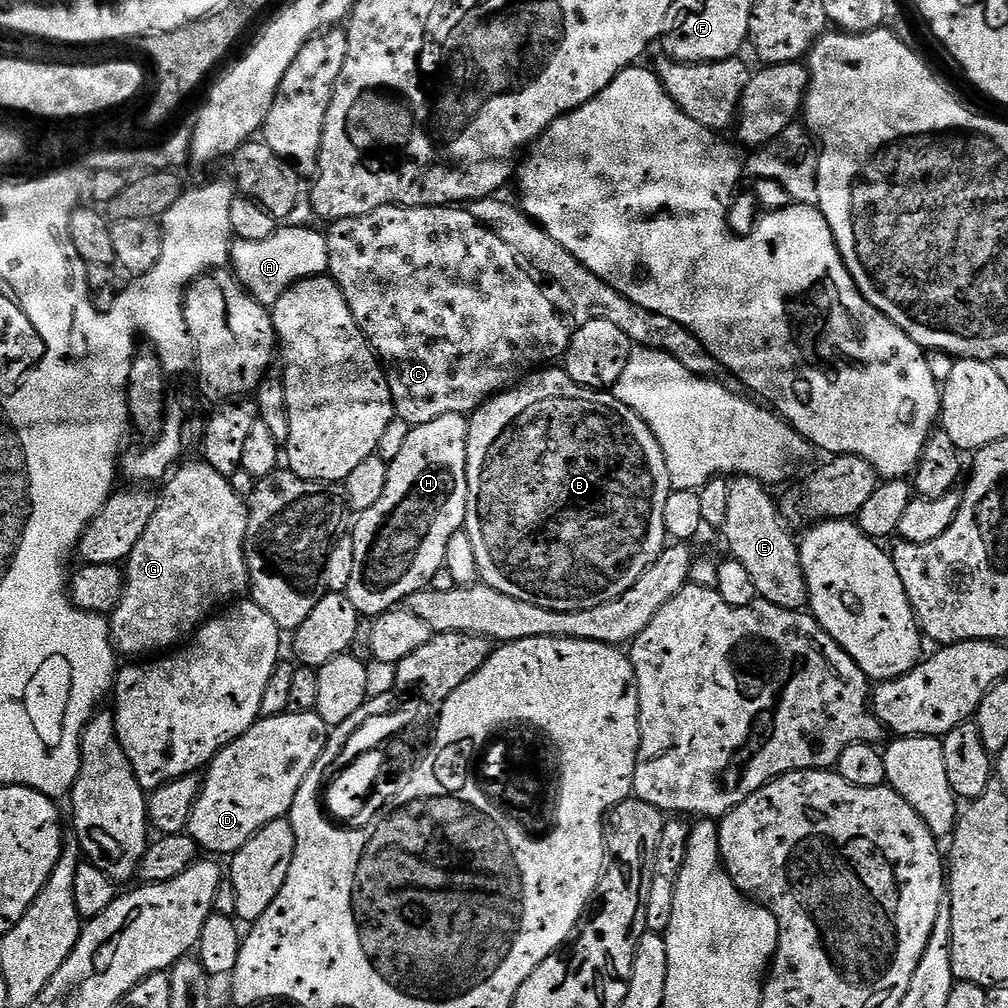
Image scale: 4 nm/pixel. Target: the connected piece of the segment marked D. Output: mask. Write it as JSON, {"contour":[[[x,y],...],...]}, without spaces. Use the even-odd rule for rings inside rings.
{"contour":[[[283,712],[280,716],[265,716],[257,719],[255,722],[248,725],[247,728],[241,732],[240,736],[232,744],[227,744],[215,758],[212,759],[211,764],[208,765],[206,771],[202,776],[202,783],[200,785],[200,797],[196,799],[194,810],[190,814],[190,822],[188,823],[186,832],[194,838],[197,849],[206,851],[208,854],[216,854],[212,852],[221,852],[224,858],[231,857],[232,853],[242,850],[242,846],[246,846],[246,842],[250,842],[250,838],[254,838],[254,834],[258,834],[258,830],[262,830],[262,826],[266,826],[275,820],[285,819],[296,807],[296,795],[298,790],[304,787],[304,780],[310,774],[310,770],[314,766],[314,762],[318,762],[318,754],[322,754],[322,750],[328,741],[328,733],[330,725],[322,722],[322,718],[318,713],[307,712],[306,714],[298,714],[297,712]]]}

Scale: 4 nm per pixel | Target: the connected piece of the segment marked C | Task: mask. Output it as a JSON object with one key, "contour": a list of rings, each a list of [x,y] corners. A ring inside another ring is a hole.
{"contour":[[[391,204],[374,210],[370,214],[342,218],[335,221],[329,228],[332,229],[327,229],[326,232],[328,238],[327,275],[331,276],[333,282],[342,290],[362,334],[368,339],[368,345],[383,361],[382,367],[392,391],[392,405],[396,408],[396,415],[401,416],[406,423],[415,426],[434,422],[434,418],[442,418],[442,414],[468,416],[475,412],[485,400],[495,396],[497,392],[505,391],[513,382],[527,377],[541,365],[548,366],[559,361],[568,351],[568,344],[572,341],[570,327],[568,328],[567,322],[556,313],[551,298],[536,285],[537,277],[516,257],[514,250],[510,250],[510,246],[506,246],[506,242],[498,238],[498,234],[494,234],[486,226],[478,223],[467,207],[404,208],[401,204]]]}

